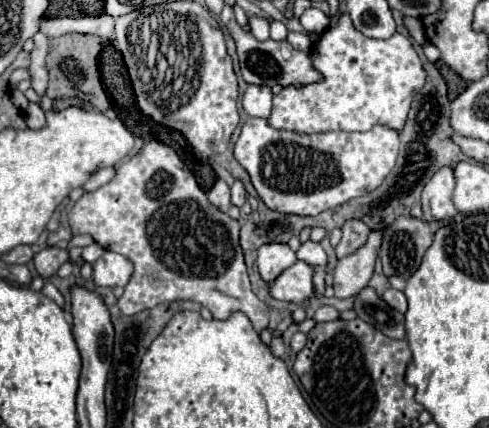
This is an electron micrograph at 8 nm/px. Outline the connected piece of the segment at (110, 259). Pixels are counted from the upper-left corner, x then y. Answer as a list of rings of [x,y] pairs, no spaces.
[[[107,250],[93,264],[93,280],[97,286],[125,286],[133,276],[133,264],[123,254]]]

